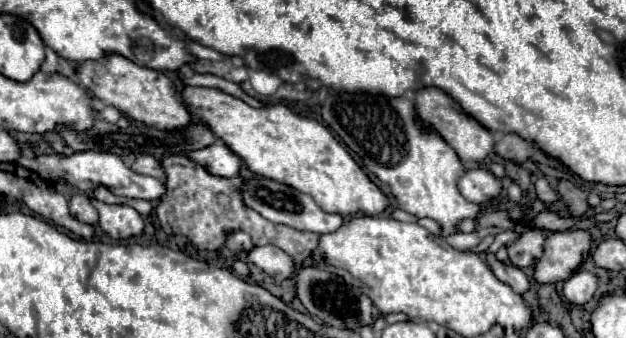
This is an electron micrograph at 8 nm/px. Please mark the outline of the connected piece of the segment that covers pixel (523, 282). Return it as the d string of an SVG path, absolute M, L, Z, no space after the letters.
M486 254L486 260L488 260L492 272L496 274L496 278L502 280L504 284L508 284L514 292L524 294L524 292L530 288L528 276L526 276L520 268L516 268L516 266L512 266L512 264L502 264L502 262L498 262L498 260L494 258L494 254Z

